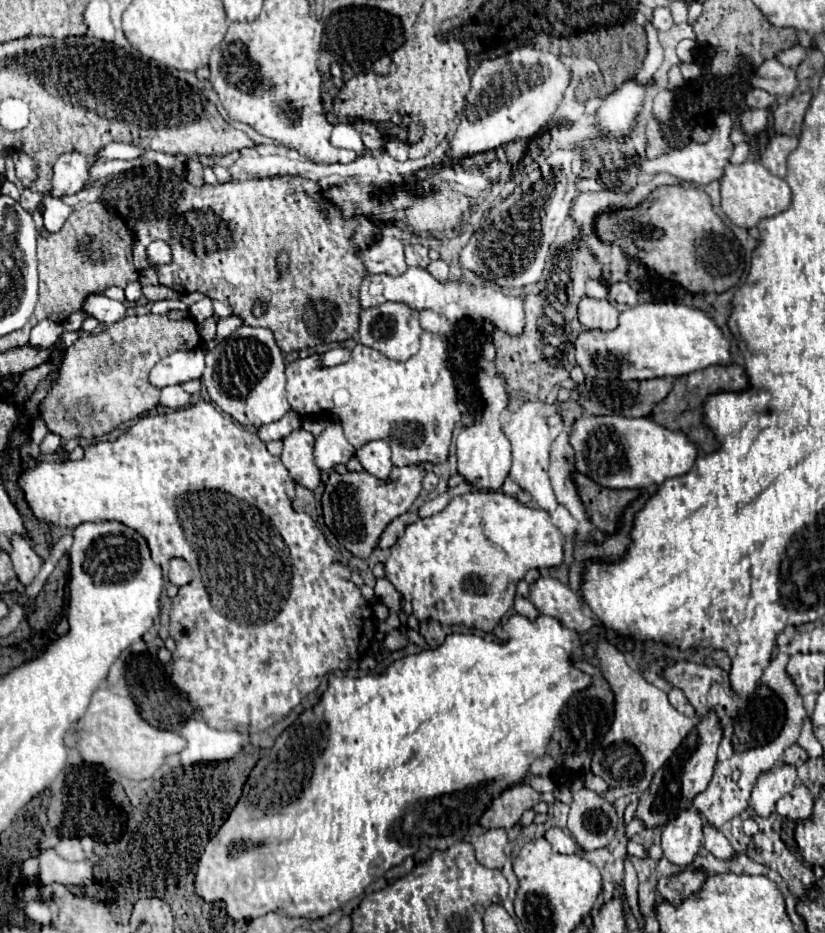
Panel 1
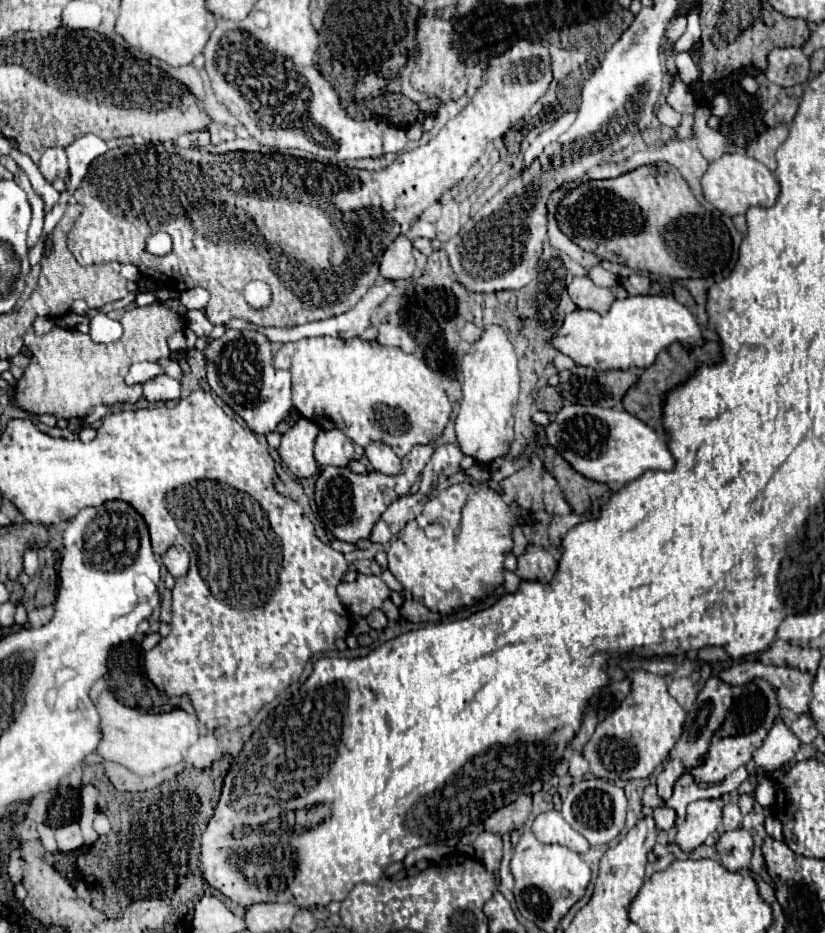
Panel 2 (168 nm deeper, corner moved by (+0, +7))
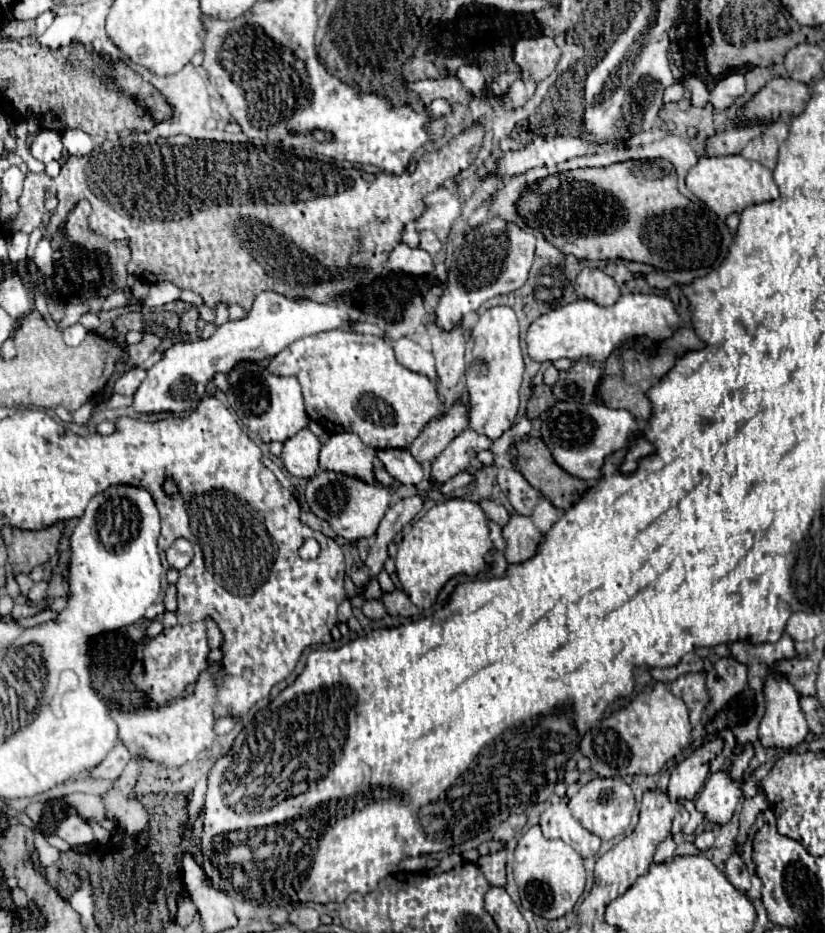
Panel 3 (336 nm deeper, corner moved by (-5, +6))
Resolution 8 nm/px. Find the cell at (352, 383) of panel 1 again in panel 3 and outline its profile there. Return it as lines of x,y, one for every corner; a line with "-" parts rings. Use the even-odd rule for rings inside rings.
331,330
301,338
289,344
273,360
269,360
267,370
279,376
295,376
303,388
305,408
311,420
319,422
329,434
353,432
365,444
383,450
383,448
409,448
419,432
429,424
431,418
439,416
439,394
435,382
427,376
415,374
403,368
393,354
389,342
379,336
367,336
351,330

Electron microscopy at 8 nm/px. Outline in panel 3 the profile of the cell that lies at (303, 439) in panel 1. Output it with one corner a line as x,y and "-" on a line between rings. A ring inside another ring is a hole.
309,428
299,430
293,438
289,438
283,444
283,454
281,454
281,462
283,468
297,478
311,478
319,464
317,464
317,456
319,456
319,440
315,434
311,434

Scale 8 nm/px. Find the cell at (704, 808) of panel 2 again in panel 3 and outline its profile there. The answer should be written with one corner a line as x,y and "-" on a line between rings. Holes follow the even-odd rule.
719,770
719,772
711,774
705,782
703,792
695,800
697,810
703,812
705,818
711,820
713,824
721,826
721,824
729,822
739,798
743,796
741,784
743,784
743,780
741,782
733,780
727,770

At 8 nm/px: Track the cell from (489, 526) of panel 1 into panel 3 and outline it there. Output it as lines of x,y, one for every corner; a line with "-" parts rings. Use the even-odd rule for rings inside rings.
449,500
425,512
403,536
399,552
395,556
397,576
411,602
417,608
427,610
451,576
461,572
477,574
481,570
489,570
483,556
491,548
493,544
489,540
487,516
479,508
479,504
469,500

